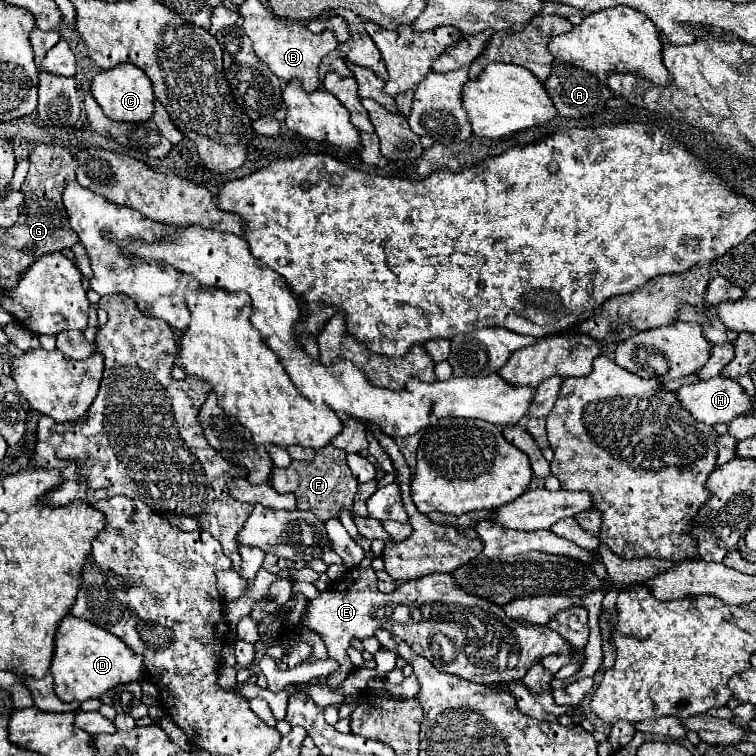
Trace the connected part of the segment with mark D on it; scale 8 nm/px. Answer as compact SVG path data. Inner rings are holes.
M65 616L59 622L55 634L55 652L51 660L51 674L53 690L63 702L85 702L89 698L99 698L115 684L141 682L147 678L141 656L133 654L117 636L75 616Z

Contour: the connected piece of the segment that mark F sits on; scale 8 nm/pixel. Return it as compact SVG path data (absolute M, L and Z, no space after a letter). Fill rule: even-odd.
M327 444L321 450L317 450L317 456L313 462L291 462L287 468L273 468L269 484L277 492L293 492L297 496L297 508L313 512L321 522L329 518L339 518L339 510L345 506L351 510L353 498L357 492L357 480L353 478L345 452Z

